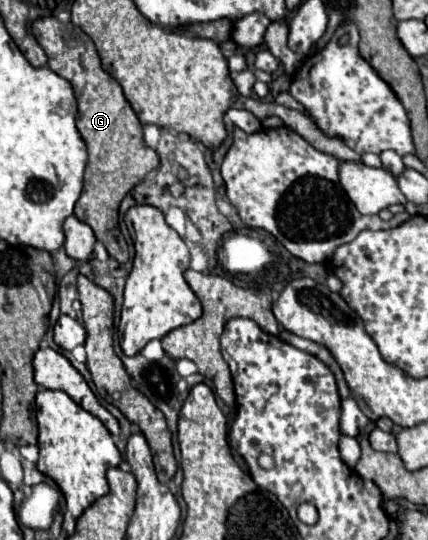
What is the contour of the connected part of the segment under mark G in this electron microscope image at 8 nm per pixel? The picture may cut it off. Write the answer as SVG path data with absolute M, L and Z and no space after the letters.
M46 16L32 22L32 32L48 56L48 66L74 86L78 100L76 126L88 146L88 166L84 172L82 198L78 200L74 214L92 226L96 238L106 246L108 254L112 254L118 262L126 262L128 244L120 238L118 228L108 226L114 226L122 198L138 182L142 182L148 172L158 168L158 154L144 144L142 124L130 102L124 98L122 86L102 68L94 42L82 30L72 24L64 24L54 16Z

